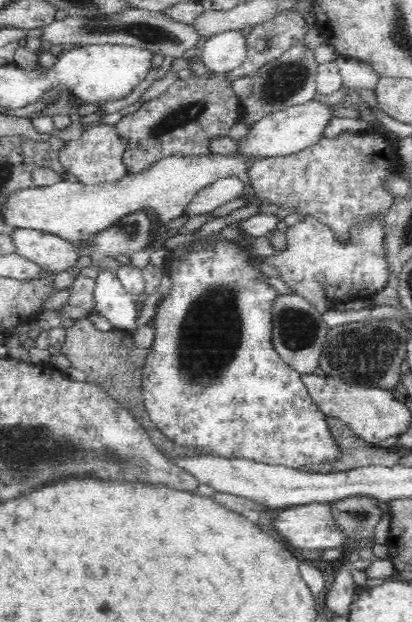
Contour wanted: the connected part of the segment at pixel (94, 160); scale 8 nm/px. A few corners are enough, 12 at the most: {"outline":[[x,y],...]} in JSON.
{"outline":[[99,122],[68,139],[58,160],[82,184],[128,175],[128,141]]}

